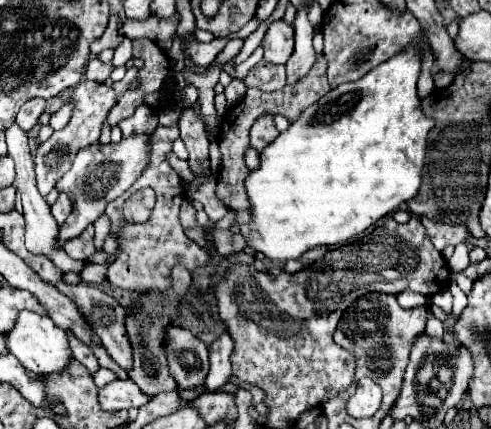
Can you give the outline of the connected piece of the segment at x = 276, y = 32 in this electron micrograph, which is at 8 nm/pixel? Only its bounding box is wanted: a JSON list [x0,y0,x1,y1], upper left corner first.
[263,21,293,63]

